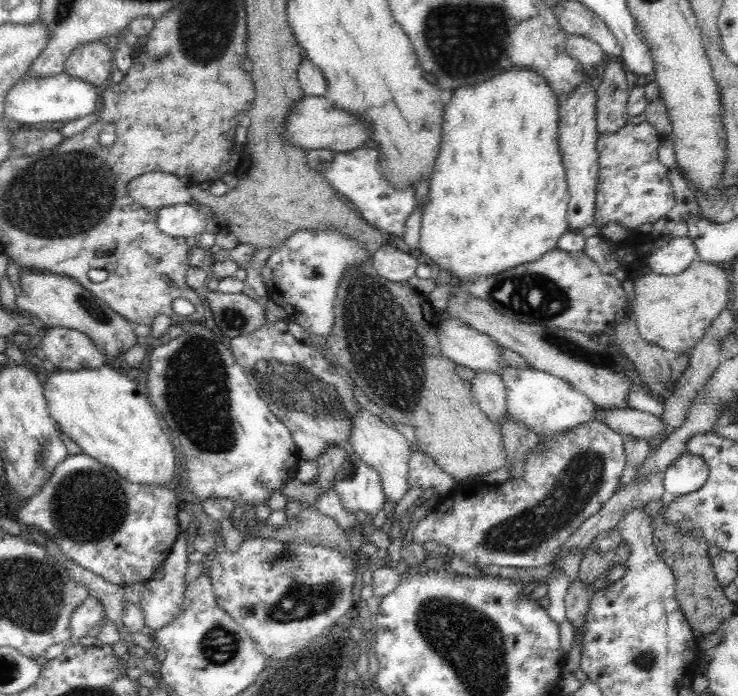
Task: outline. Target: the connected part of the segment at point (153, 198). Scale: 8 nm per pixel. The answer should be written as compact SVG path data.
M168 172L141 174L127 184L127 191L138 205L150 210L179 204L190 205L193 200L189 184Z

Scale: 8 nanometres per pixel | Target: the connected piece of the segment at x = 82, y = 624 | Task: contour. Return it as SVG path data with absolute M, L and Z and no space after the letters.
M92 596L86 597L86 600L76 608L72 613L70 626L72 629L72 644L76 639L85 638L92 628L104 626L105 610L103 604Z

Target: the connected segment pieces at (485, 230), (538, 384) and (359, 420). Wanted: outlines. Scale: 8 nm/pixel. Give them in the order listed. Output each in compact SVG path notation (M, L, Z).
M512 67L486 82L466 86L466 88L460 88L460 90L454 92L452 102L446 106L446 112L443 114L444 124L442 124L440 154L436 158L432 176L429 176L428 202L421 217L418 248L440 269L446 270L455 282L462 282L465 278L472 282L482 277L506 273L507 270L526 265L529 262L539 261L544 254L557 248L558 239L569 230L567 225L568 185L566 184L560 151L558 151L558 141L556 141L558 112L559 103L552 89L548 88L548 83L544 83L544 77L540 77L540 75L532 73L528 69L520 69L520 67Z
M511 367L504 370L501 378L506 391L506 418L529 430L531 443L539 446L540 453L550 450L558 436L564 436L566 432L596 420L596 407L592 399L562 378L535 369Z
M360 406L359 411L353 418L352 445L354 453L364 461L368 467L374 469L380 475L380 486L384 491L384 502L386 506L397 504L406 496L411 488L408 482L408 469L411 454L414 452L406 438L398 430L394 430L381 422L378 417L366 411Z

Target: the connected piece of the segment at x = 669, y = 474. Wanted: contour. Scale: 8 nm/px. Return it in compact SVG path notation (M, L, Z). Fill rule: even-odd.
M683 453L663 472L668 497L675 498L700 490L709 474L709 466L701 456Z

